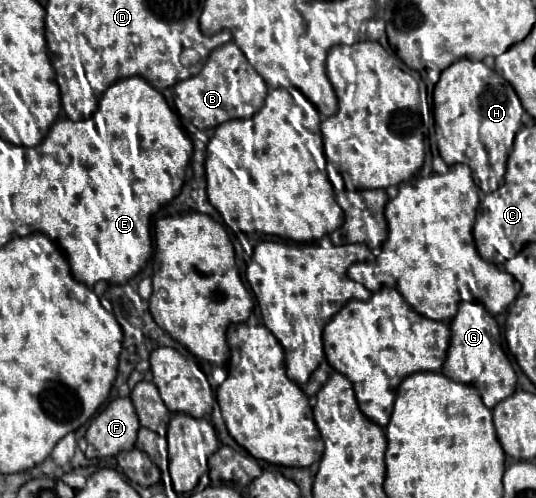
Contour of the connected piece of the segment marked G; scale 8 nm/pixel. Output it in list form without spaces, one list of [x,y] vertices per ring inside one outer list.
[[[463,302],[459,306],[457,316],[451,320],[451,346],[447,351],[447,360],[443,364],[443,374],[455,382],[463,382],[463,384],[471,384],[475,386],[481,396],[483,396],[483,404],[493,408],[497,402],[505,400],[507,396],[511,396],[515,392],[515,384],[517,384],[517,376],[515,370],[507,358],[507,354],[503,352],[501,346],[501,331],[495,318],[483,308],[483,304],[479,302]]]

